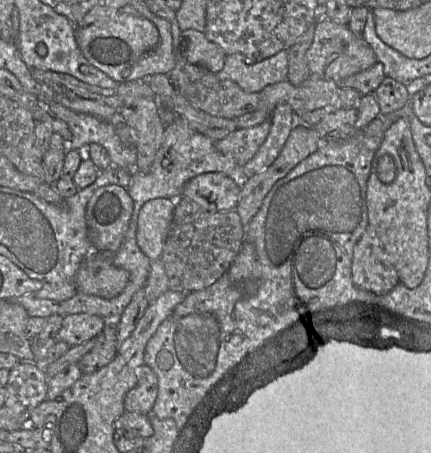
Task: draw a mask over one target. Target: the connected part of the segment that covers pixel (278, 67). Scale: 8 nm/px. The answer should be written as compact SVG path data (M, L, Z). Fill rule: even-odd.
M282 50L259 62L248 64L240 53L227 55L223 69L217 73L220 79L228 79L237 83L246 92L260 93L266 86L288 80L288 54Z

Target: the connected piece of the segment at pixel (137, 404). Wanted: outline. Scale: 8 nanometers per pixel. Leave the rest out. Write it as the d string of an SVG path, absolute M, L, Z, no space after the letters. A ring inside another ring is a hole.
M143 364L137 372L137 383L124 397L124 409L144 415L151 413L158 394L158 379L154 371Z

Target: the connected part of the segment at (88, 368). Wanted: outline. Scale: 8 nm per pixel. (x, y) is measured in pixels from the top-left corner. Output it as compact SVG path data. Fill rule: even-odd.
M105 325L101 334L96 336L95 346L77 363L82 374L91 374L108 365L116 356L117 333L115 326Z

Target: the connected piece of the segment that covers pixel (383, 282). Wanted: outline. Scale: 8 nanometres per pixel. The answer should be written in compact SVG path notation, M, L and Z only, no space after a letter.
M369 224L354 247L351 274L352 280L357 287L375 294L386 294L400 281L395 266L389 257L385 255L380 240L375 236L372 226Z

